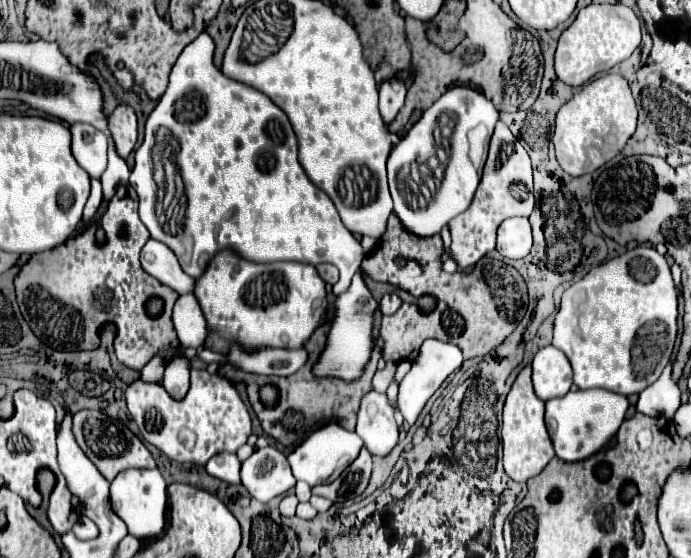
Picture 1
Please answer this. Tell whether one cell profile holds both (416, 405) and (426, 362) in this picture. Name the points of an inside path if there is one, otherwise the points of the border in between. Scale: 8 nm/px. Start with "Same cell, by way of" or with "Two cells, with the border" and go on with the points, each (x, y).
Same cell, by way of (420, 384)

